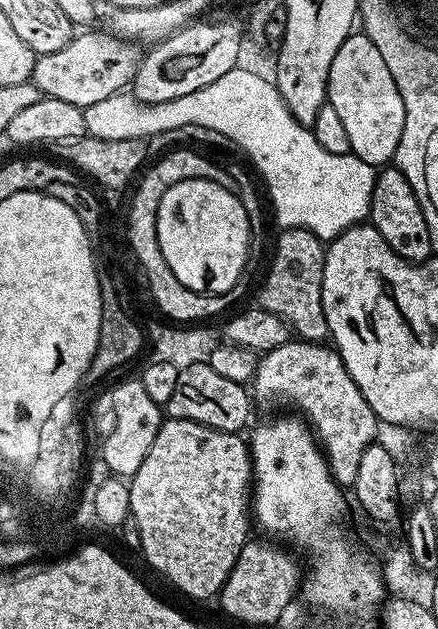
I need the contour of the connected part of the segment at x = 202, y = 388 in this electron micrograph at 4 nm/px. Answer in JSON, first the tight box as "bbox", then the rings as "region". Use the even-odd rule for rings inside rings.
{"bbox":[165,361,253,434],"region":[[[202,361],[180,369],[177,375],[177,388],[169,398],[165,413],[173,421],[189,419],[193,423],[201,423],[217,431],[242,434],[248,428],[247,420],[251,417],[251,405],[253,406],[253,397],[244,382],[225,379],[225,375],[213,371],[211,364]]]}

